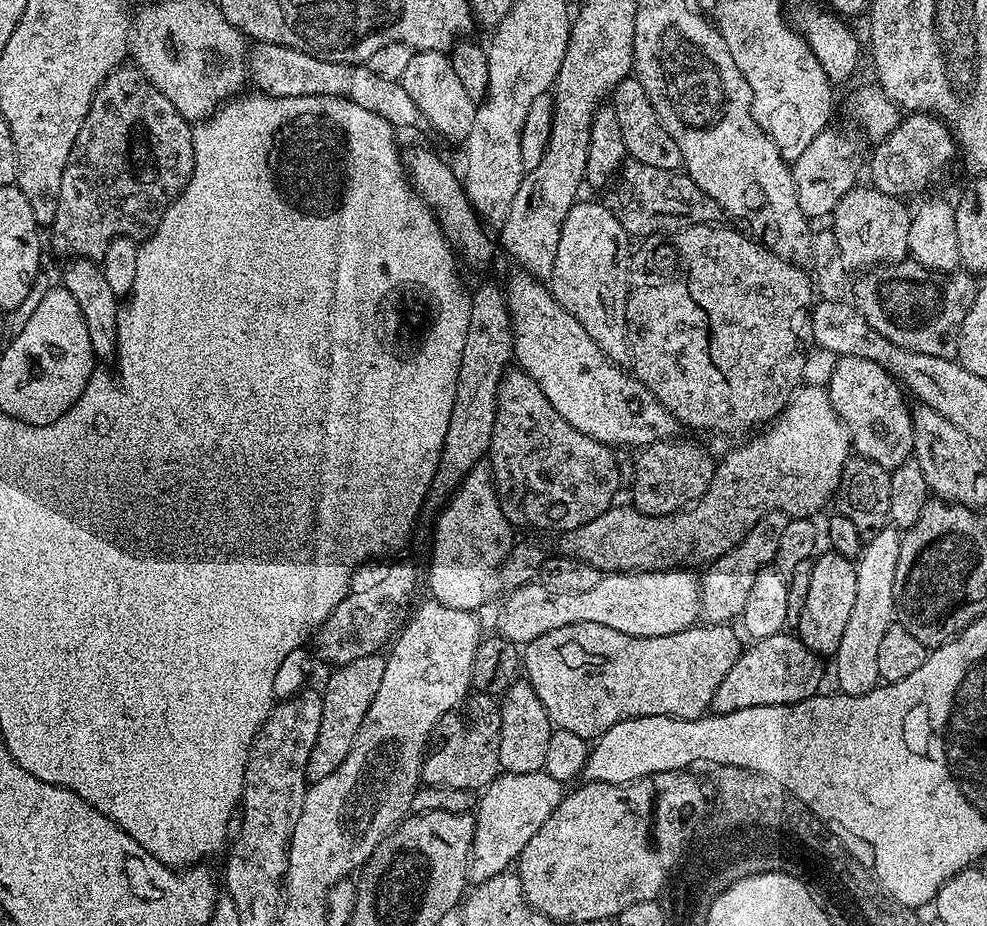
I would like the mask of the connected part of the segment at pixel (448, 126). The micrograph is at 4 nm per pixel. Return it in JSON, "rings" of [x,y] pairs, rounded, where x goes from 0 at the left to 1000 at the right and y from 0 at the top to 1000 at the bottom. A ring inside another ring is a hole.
{"rings":[[[418,55],[415,68],[411,70],[407,79],[405,91],[419,106],[419,114],[428,119],[433,137],[447,143],[454,151],[469,153],[476,145],[476,136],[480,136],[480,123],[482,122],[483,109],[472,103],[472,97],[466,86],[460,81],[458,62],[454,56],[431,56]]]}

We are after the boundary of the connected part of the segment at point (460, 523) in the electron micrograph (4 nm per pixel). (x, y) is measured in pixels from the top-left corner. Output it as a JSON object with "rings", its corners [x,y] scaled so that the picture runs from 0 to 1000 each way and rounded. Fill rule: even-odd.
{"rings":[[[483,503],[470,512],[470,519],[458,532],[454,544],[446,553],[442,562],[442,576],[438,579],[438,606],[434,609],[434,635],[437,647],[448,654],[456,654],[460,659],[472,659],[481,662],[494,648],[494,634],[498,625],[504,625],[507,610],[515,602],[521,586],[520,567],[515,565],[513,555],[509,555],[507,539],[503,536],[503,527],[498,524],[498,511],[493,504]]]}

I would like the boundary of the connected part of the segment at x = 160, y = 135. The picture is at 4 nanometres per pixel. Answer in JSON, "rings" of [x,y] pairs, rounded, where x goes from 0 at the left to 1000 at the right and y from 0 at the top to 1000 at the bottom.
{"rings":[[[117,73],[99,93],[83,132],[83,140],[79,140],[75,162],[71,162],[67,184],[63,184],[63,210],[59,214],[57,234],[51,243],[58,266],[66,268],[70,278],[100,283],[116,257],[131,255],[142,261],[153,256],[164,235],[170,232],[171,222],[195,197],[195,140],[196,135],[146,85],[141,73]]]}

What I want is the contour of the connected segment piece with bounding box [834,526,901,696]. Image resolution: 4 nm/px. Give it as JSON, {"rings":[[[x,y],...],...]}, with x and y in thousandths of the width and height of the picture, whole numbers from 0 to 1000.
{"rings":[[[897,568],[893,575],[880,578],[872,591],[866,606],[867,627],[865,636],[865,659],[857,672],[857,681],[853,684],[853,693],[845,705],[847,713],[847,739],[856,752],[877,749],[887,743],[890,728],[890,697],[894,694],[894,685],[906,673],[906,616],[910,616],[910,594],[913,576],[903,568]]]}

